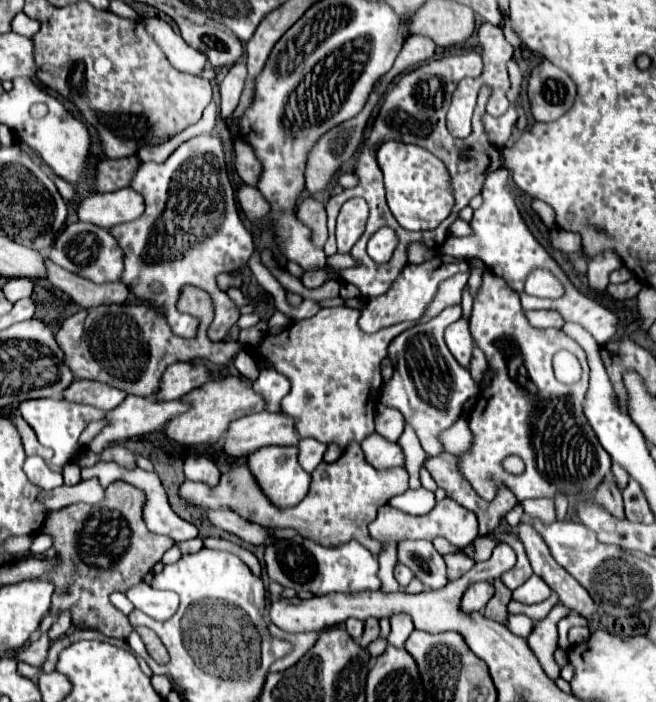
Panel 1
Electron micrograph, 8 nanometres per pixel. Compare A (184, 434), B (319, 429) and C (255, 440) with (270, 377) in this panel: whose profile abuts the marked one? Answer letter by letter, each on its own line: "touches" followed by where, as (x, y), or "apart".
A: touches (260, 394)
B: touches (283, 375)
C: touches (272, 411)

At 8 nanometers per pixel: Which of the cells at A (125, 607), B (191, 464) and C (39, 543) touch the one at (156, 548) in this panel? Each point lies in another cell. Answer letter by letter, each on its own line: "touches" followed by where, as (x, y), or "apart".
A: touches (114, 605)
B: apart
C: touches (50, 536)

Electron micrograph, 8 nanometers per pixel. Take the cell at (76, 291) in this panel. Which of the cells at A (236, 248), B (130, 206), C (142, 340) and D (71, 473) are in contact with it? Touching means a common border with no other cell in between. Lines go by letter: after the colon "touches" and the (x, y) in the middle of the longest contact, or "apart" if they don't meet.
A: touches (126, 286)
B: apart
C: touches (104, 305)
D: apart

